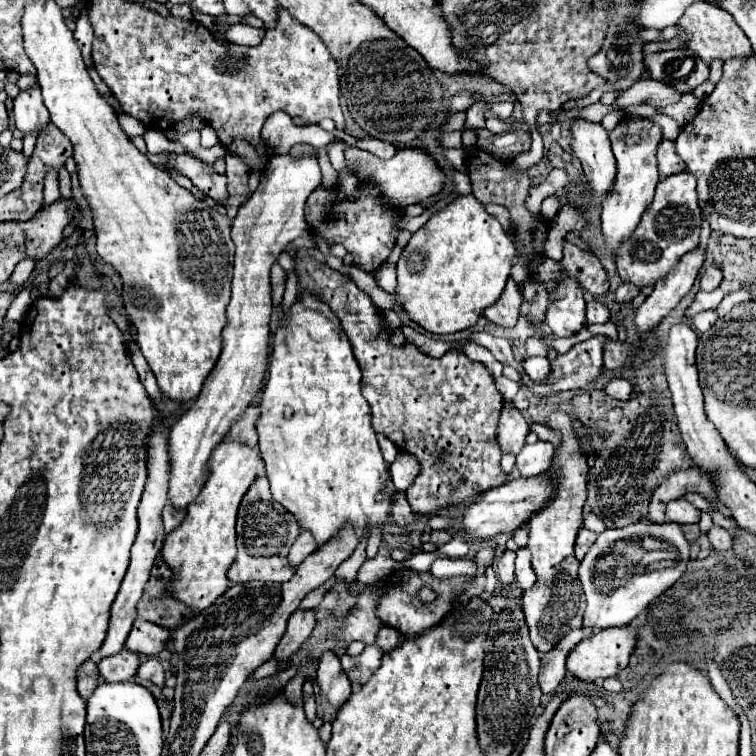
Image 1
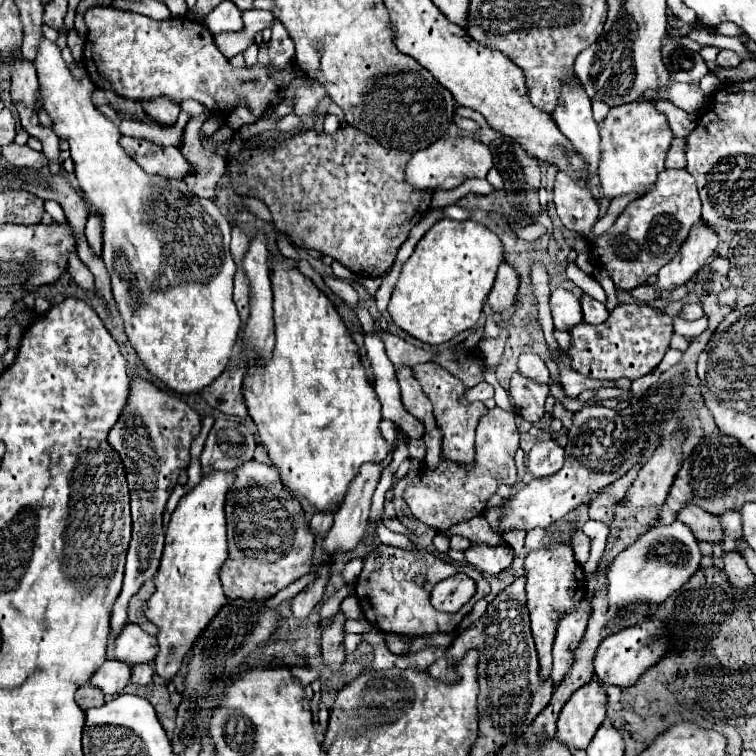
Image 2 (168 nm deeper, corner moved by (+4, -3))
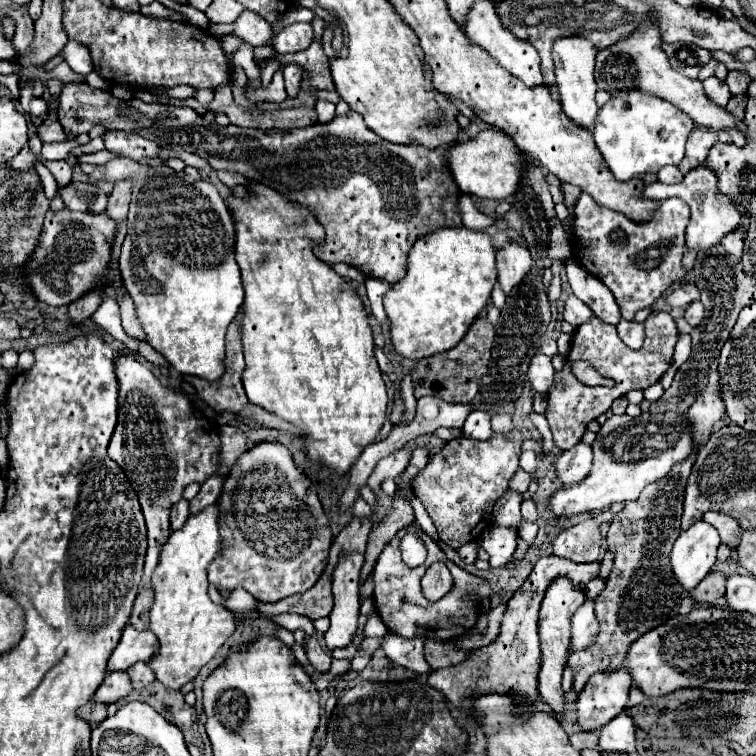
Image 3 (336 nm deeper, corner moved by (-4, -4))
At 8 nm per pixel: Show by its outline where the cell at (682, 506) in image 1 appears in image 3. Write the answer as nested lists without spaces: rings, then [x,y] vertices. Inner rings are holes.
[[[706,512],[702,516],[702,520],[712,524],[718,530],[722,544],[726,544],[732,550],[738,546],[740,536],[742,536],[742,528],[740,528],[740,524],[732,516],[722,514],[722,512]]]

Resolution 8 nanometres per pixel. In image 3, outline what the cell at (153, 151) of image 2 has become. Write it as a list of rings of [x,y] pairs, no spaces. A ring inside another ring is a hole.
[[[108,130],[104,134],[104,142],[106,142],[106,150],[120,154],[120,156],[126,156],[126,158],[132,158],[136,162],[160,158],[158,154],[162,150],[162,146],[158,146],[152,140],[146,140],[146,138],[136,136],[136,134],[120,132],[120,130]]]

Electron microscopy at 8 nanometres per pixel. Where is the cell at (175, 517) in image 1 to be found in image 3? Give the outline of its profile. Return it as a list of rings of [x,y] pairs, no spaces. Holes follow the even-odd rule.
[[[180,500],[178,504],[174,504],[174,506],[172,506],[172,512],[170,512],[172,530],[182,528],[188,516],[190,516],[190,502],[188,502],[188,500]]]

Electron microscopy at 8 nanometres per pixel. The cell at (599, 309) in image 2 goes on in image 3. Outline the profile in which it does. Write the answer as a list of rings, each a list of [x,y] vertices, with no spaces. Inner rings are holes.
[[[568,260],[566,262],[568,282],[572,286],[572,292],[576,298],[580,298],[584,304],[590,306],[590,310],[608,324],[620,322],[620,308],[616,304],[616,298],[612,296],[610,288],[602,284],[596,276],[592,276],[588,270],[584,270],[578,262]]]

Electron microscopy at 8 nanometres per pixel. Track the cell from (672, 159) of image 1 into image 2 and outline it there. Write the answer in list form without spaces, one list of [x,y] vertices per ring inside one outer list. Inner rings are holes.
[[[674,139],[672,147],[666,153],[666,167],[668,169],[684,169],[686,167],[686,155],[684,155],[686,139]]]

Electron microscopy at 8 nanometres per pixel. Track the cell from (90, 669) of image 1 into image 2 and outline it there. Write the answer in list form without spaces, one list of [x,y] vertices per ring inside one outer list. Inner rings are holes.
[[[86,683],[76,691],[76,703],[84,711],[92,709],[92,707],[100,707],[100,705],[104,705],[104,693],[100,689],[92,687],[90,683]]]

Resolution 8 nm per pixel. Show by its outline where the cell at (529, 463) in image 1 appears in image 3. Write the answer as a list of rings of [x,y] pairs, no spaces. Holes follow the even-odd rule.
[[[582,442],[570,450],[560,452],[554,458],[556,476],[564,484],[576,484],[584,480],[584,476],[590,472],[590,466],[592,466],[592,448]]]

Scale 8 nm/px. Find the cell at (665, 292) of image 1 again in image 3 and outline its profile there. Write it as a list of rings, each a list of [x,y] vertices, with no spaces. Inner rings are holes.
[[[700,166],[700,168],[694,168],[692,172],[688,172],[680,184],[666,186],[662,182],[654,182],[654,184],[644,188],[644,196],[650,200],[656,200],[656,202],[670,198],[670,196],[678,196],[690,206],[692,218],[690,218],[690,224],[686,228],[686,250],[696,250],[696,252],[710,250],[712,246],[720,244],[720,240],[724,236],[734,232],[734,228],[738,226],[738,222],[742,218],[740,212],[736,212],[736,208],[732,208],[732,204],[728,204],[728,200],[718,200],[716,176],[706,166]]]

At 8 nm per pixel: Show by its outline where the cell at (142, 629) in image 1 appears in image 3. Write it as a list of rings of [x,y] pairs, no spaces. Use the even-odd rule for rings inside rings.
[[[126,626],[122,638],[108,660],[108,670],[126,670],[136,662],[150,662],[158,652],[158,638],[154,632],[138,632],[134,626]]]

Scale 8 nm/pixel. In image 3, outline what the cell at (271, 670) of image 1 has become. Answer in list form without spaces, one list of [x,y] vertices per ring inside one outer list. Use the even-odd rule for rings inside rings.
[[[372,614],[372,616],[368,616],[368,622],[366,622],[366,626],[364,626],[364,636],[384,636],[388,632],[388,628],[386,628],[386,624],[380,620],[380,616],[378,614]]]

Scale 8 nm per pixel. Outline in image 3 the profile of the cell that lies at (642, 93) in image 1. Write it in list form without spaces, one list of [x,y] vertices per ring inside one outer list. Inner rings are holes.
[[[716,76],[706,78],[706,80],[702,82],[702,86],[704,86],[706,96],[708,96],[716,106],[724,108],[724,106],[728,104],[728,100],[730,100],[730,96],[732,96],[732,94],[728,92],[728,86],[726,86],[724,82],[720,82]]]

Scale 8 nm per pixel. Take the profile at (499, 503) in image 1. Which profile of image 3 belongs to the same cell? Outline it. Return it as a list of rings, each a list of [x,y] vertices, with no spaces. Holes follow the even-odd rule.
[[[642,412],[636,418],[628,414],[612,414],[596,432],[592,452],[594,462],[588,476],[578,484],[556,490],[548,498],[548,510],[556,518],[572,518],[584,512],[598,512],[614,502],[636,500],[648,484],[664,478],[672,464],[684,460],[690,452],[690,428],[686,414]]]

